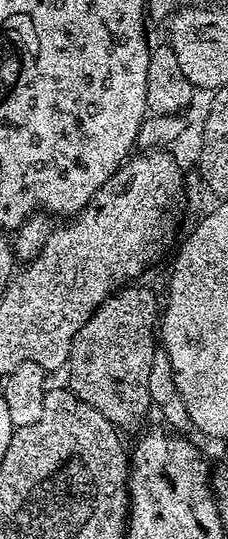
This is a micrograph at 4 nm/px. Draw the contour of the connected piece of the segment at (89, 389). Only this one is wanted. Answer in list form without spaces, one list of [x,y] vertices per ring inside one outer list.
[[[125,286],[118,292],[113,292],[111,296],[104,299],[98,306],[98,310],[89,320],[84,323],[82,330],[78,330],[78,334],[74,334],[74,342],[70,346],[70,354],[66,365],[66,372],[72,375],[71,391],[76,393],[79,400],[84,400],[90,406],[94,406],[94,410],[98,410],[109,422],[114,425],[117,430],[123,430],[125,433],[132,432],[135,428],[143,429],[145,427],[144,419],[148,416],[148,411],[153,411],[154,405],[150,398],[150,366],[154,366],[154,354],[158,350],[158,304],[156,308],[156,296],[148,288],[136,288],[140,286]]]

